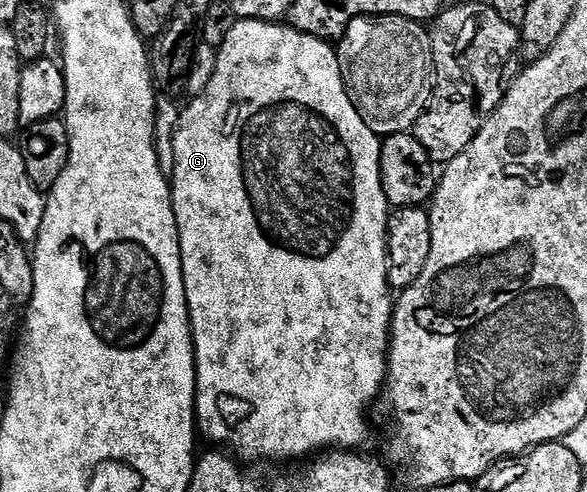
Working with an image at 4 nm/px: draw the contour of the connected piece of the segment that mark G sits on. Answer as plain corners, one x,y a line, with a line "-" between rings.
246,18
246,19
244,19
244,20
238,20
238,21
237,21
237,23
236,23
236,24
235,24
235,28
231,28
231,32
230,32
230,33
229,33
229,35
228,35
228,36
227,36
227,40
223,40
223,44
222,44
222,45
221,45
221,47
219,47
219,49
218,49
218,50
217,50
217,63
216,63
216,64
215,64
215,72
214,72
214,73
213,73
213,75
212,75
212,76
211,76
211,84
207,84
207,88
206,88
206,89
205,89
205,91
204,91
204,92
202,92
202,93
201,93
201,94
198,94
198,95
196,95
196,97
194,97
194,98
193,98
193,99
192,99
192,101
193,101
193,103
191,103
191,104
190,104
190,106
189,106
189,107
187,107
187,108
185,108
185,107
184,107
184,109
182,109
182,110
181,110
181,111
180,111
180,118
179,118
179,120
178,120
178,124
177,124
177,130
176,130
176,131
175,131
175,132
174,132
174,140
173,140
173,142
174,142
174,172
173,172
173,174
172,174
172,177
171,177
171,189
172,189
172,192
173,192
173,211
174,211
174,212
175,212
175,224
176,224
176,225
177,225
177,227
178,227
178,228
179,228
179,244
180,244
180,245
181,245
181,267
182,267
182,268
183,268
183,284
184,284
184,285
185,285
185,295
186,295
186,296
187,296
187,308
188,308
188,309
189,309
189,323
190,323
190,324
191,324
191,328
192,328
192,329
193,329
193,351
194,351
194,352
195,352
195,356
196,356
196,357
197,357
197,412
196,412
196,415
195,415
195,417
196,417
196,419
197,419
197,425
198,425
198,427
199,427
199,430
200,430
200,433
201,433
201,434
202,434
202,435
204,435
204,437
205,437
205,434
206,434
206,436
207,436
207,437
209,437
209,438
210,438
210,440
211,440
211,441
213,441
213,443
212,443
212,445
213,445
213,446
214,446
214,447
217,447
217,448
228,448
228,449
229,449
229,450
230,450
230,451
232,451
232,453
233,453
233,454
234,454
234,455
236,455
236,457
237,457
237,458
238,458
238,459
241,459
241,460
244,460
244,461
245,461
245,462
246,462
246,463
249,463
249,462
289,462
289,461
291,461
291,460
292,460
292,458
305,458
305,457
306,457
306,458
305,458
305,459
308,459
308,458
309,458
309,457
310,457
310,456
313,456
313,455
316,455
316,454
317,454
317,453
318,453
318,452
325,452
325,451
328,451
328,450
329,450
329,449
330,449
330,448
361,448
361,445
363,445
363,444
364,444
364,442
365,442
365,433
367,433
367,432
368,432
368,430
369,430
369,426
368,426
368,424
367,424
367,423
365,423
365,413
367,413
367,412
368,412
368,410
369,410
369,405
371,405
371,404
372,404
372,402
373,402
373,401
375,401
375,400
376,400
376,398
377,398
377,393
379,393
379,392
380,392
380,390
381,390
381,393
382,393
382,390
383,390
383,387
384,387
384,386
385,386
385,385
386,385
386,382
387,382
387,363
388,363
388,360
389,360
389,328
390,328
390,326
392,326
392,325
393,325
393,307
394,307
394,305
395,305
395,298
394,298
394,295
393,295
393,294
392,294
392,293
391,293
391,291
390,291
390,289
389,289
389,253
388,253
388,252
387,252
387,232
388,232
388,231
389,231
389,216
390,216
390,213
391,213
391,207
390,207
390,205
389,205
389,202
388,202
388,200
387,200
387,196
385,196
385,195
384,195
384,192
383,192
383,184
382,184
382,183
381,183
381,174
380,174
380,152
381,152
381,143
382,143
382,139
381,139
381,138
380,138
380,137
379,137
379,136
378,136
378,134
377,134
377,133
375,133
375,132
374,132
374,131
373,131
373,130
372,130
372,129
371,129
371,128
367,128
367,124
363,124
363,120
362,120
362,119
361,119
361,117
360,117
360,116
359,116
359,112
358,112
358,111
357,111
357,109
356,109
356,108
355,108
355,104
351,104
351,100
350,100
350,99
349,99
349,93
347,93
347,91
346,91
346,90
345,90
345,81
343,81
343,79
341,79
341,65
340,65
340,64
339,64
339,60
338,60
338,59
337,59
337,52
336,52
336,49
334,49
334,47
333,47
333,46
332,46
332,45
330,45
330,43
329,43
329,42
328,42
328,41
326,41
326,39
323,39
323,38
316,38
316,37
315,37
315,36
311,36
311,35
310,35
310,34
303,34
303,33
301,33
301,32
299,32
299,31
298,31
298,30
295,30
295,29
293,29
293,27
292,27
292,26
290,26
290,25
288,25
288,24
278,24
278,23
277,23
277,22
276,22
276,21
273,21
273,20
258,20
258,19
256,19
256,18

